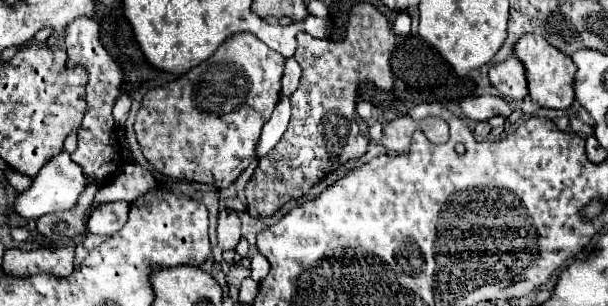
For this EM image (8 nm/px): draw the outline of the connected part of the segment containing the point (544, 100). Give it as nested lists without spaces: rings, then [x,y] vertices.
[[[533,33],[517,39],[517,43],[513,47],[513,57],[517,57],[525,65],[529,97],[535,103],[539,103],[541,107],[549,107],[549,109],[567,109],[573,103],[573,99],[575,99],[575,93],[573,93],[575,65],[571,61],[571,57],[561,53],[557,47],[549,45],[541,35],[533,35]]]

